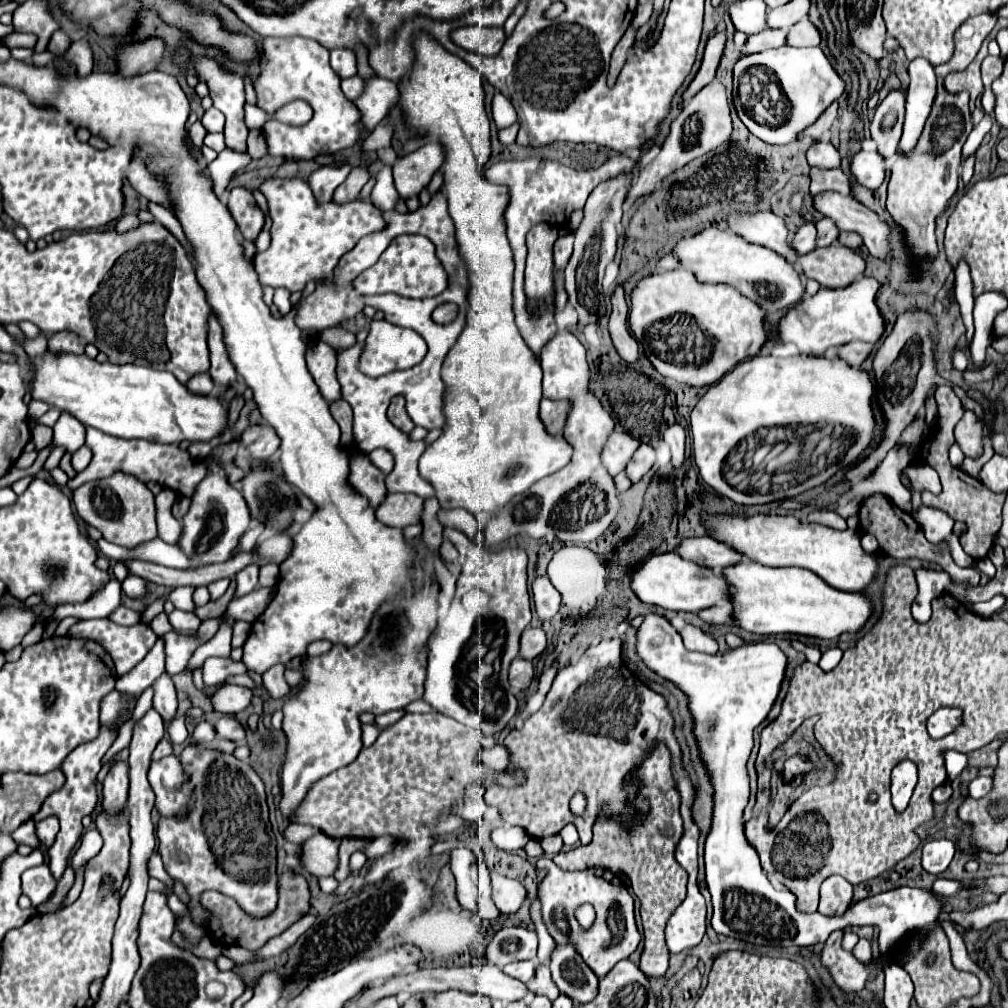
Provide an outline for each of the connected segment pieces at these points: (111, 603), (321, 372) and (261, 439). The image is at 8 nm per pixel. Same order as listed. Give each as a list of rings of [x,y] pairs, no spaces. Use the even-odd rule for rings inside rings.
[[[113,577],[89,601],[85,601],[81,605],[61,605],[61,607],[57,607],[53,611],[53,615],[47,618],[45,624],[48,624],[52,619],[63,619],[63,617],[81,617],[81,619],[105,617],[115,607],[119,607],[119,595],[121,595],[121,583]]]
[[[313,339],[307,345],[307,355],[305,355],[307,369],[313,375],[313,381],[317,383],[319,393],[323,395],[325,401],[341,399],[339,383],[335,377],[335,367],[337,367],[335,357],[337,357],[337,353],[319,339]]]
[[[263,423],[263,425],[249,425],[243,435],[241,441],[245,443],[245,447],[251,451],[255,461],[263,461],[269,459],[277,453],[279,449],[279,437],[277,433],[271,429],[271,425]]]

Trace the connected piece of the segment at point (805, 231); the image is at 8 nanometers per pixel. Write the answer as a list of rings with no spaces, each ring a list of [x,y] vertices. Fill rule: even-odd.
[[[807,223],[803,227],[799,227],[797,233],[793,233],[791,237],[791,247],[799,253],[799,255],[805,255],[809,253],[811,249],[815,249],[815,239],[817,233],[815,233],[815,225],[813,223]]]

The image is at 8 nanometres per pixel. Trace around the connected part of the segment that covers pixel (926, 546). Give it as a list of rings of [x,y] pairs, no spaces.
[[[873,493],[873,495],[869,495],[867,499],[861,501],[861,507],[859,507],[859,531],[861,533],[871,533],[871,535],[877,537],[877,541],[879,541],[877,555],[887,555],[887,557],[893,557],[893,559],[921,559],[921,561],[937,563],[943,571],[949,571],[949,575],[955,581],[959,581],[959,583],[971,583],[973,587],[979,585],[981,575],[979,575],[979,571],[975,567],[963,569],[963,567],[955,565],[955,561],[951,559],[948,546],[945,543],[933,545],[927,541],[923,531],[911,519],[911,515],[905,513],[905,511],[901,511],[883,493]]]

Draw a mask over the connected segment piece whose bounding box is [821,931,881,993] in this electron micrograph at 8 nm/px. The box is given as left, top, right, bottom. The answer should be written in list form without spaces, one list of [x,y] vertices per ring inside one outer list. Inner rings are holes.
[[[833,931],[823,945],[821,963],[829,969],[833,983],[841,989],[841,993],[857,993],[865,987],[865,981],[875,975],[881,961],[873,961],[873,965],[859,963],[849,951],[841,947],[843,931]]]

